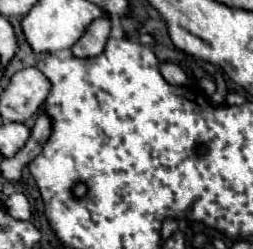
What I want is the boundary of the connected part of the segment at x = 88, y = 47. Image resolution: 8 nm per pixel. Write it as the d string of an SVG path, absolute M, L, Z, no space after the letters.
M99 18L91 22L91 26L87 28L87 34L79 38L79 42L73 46L73 56L77 58L99 56L107 44L109 32L111 32L111 22L107 22L107 18Z

